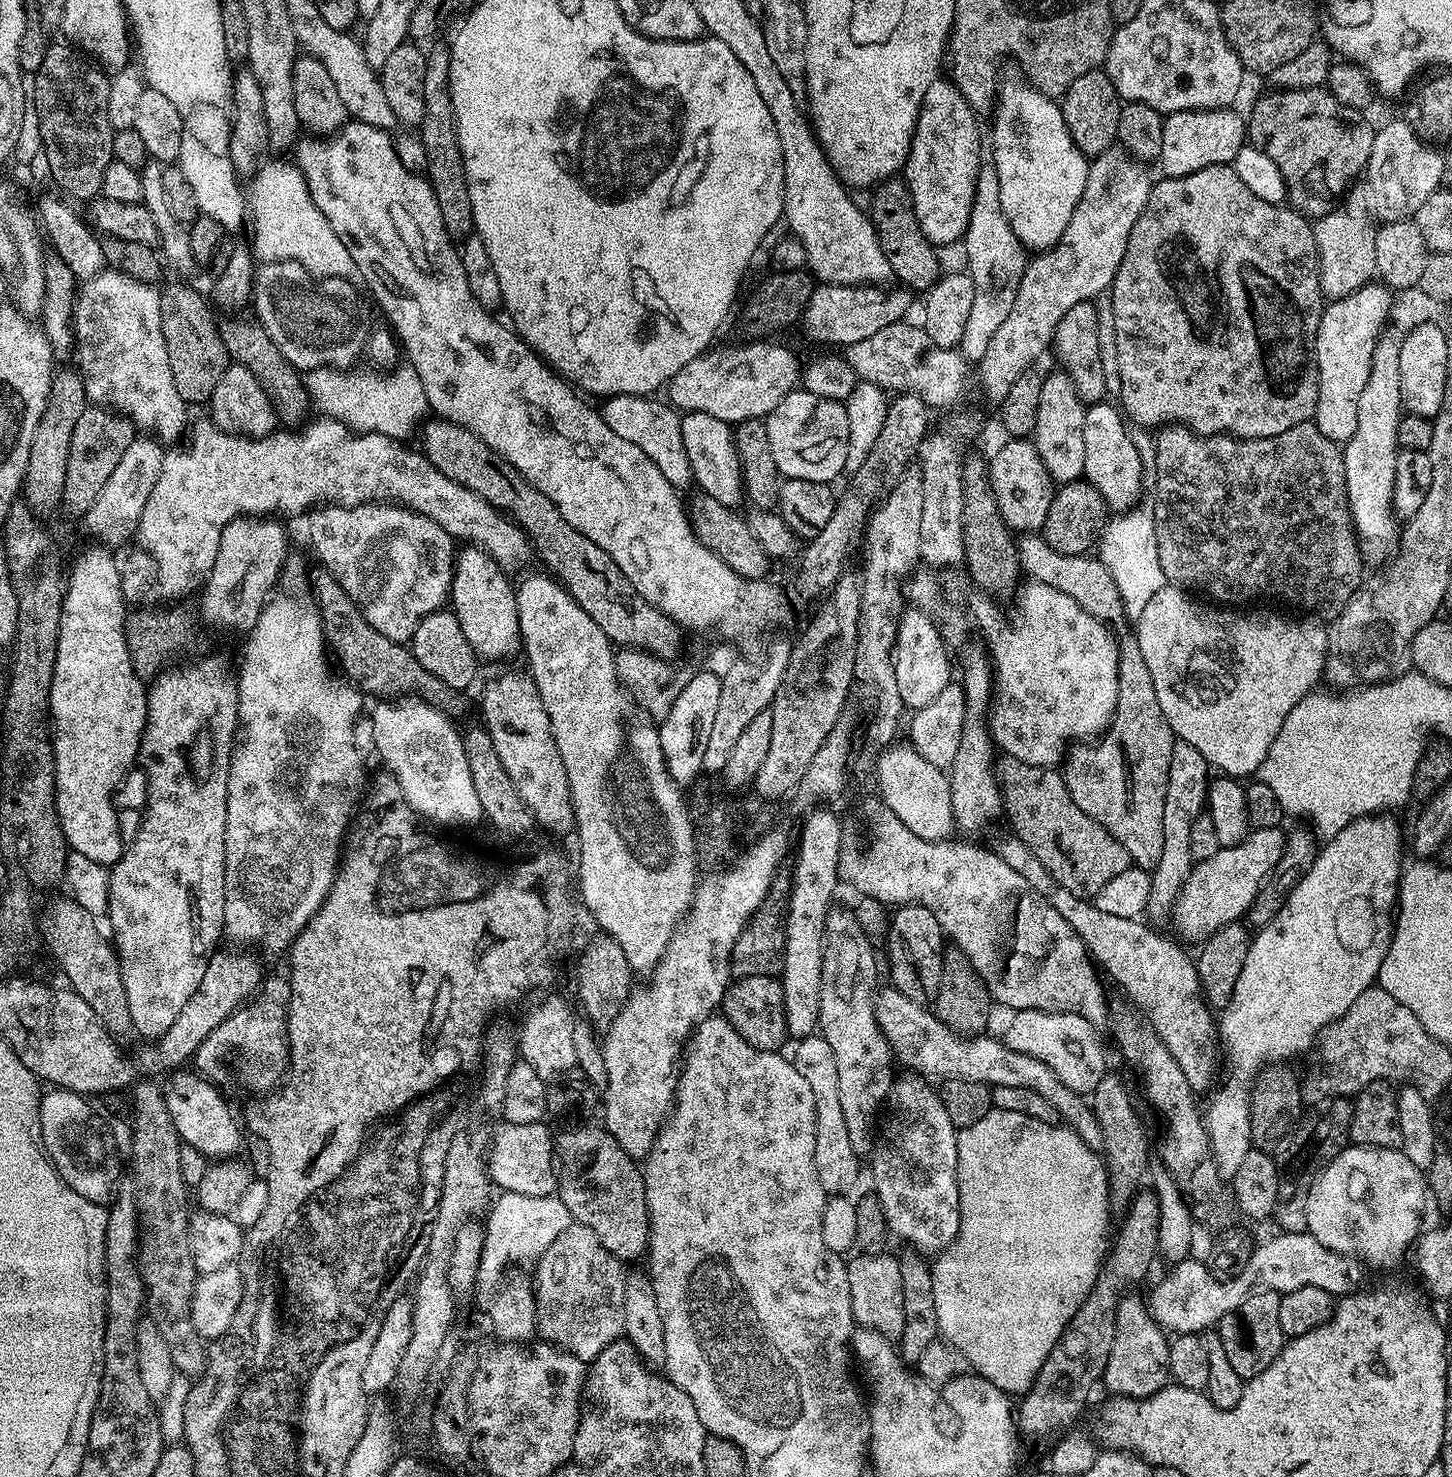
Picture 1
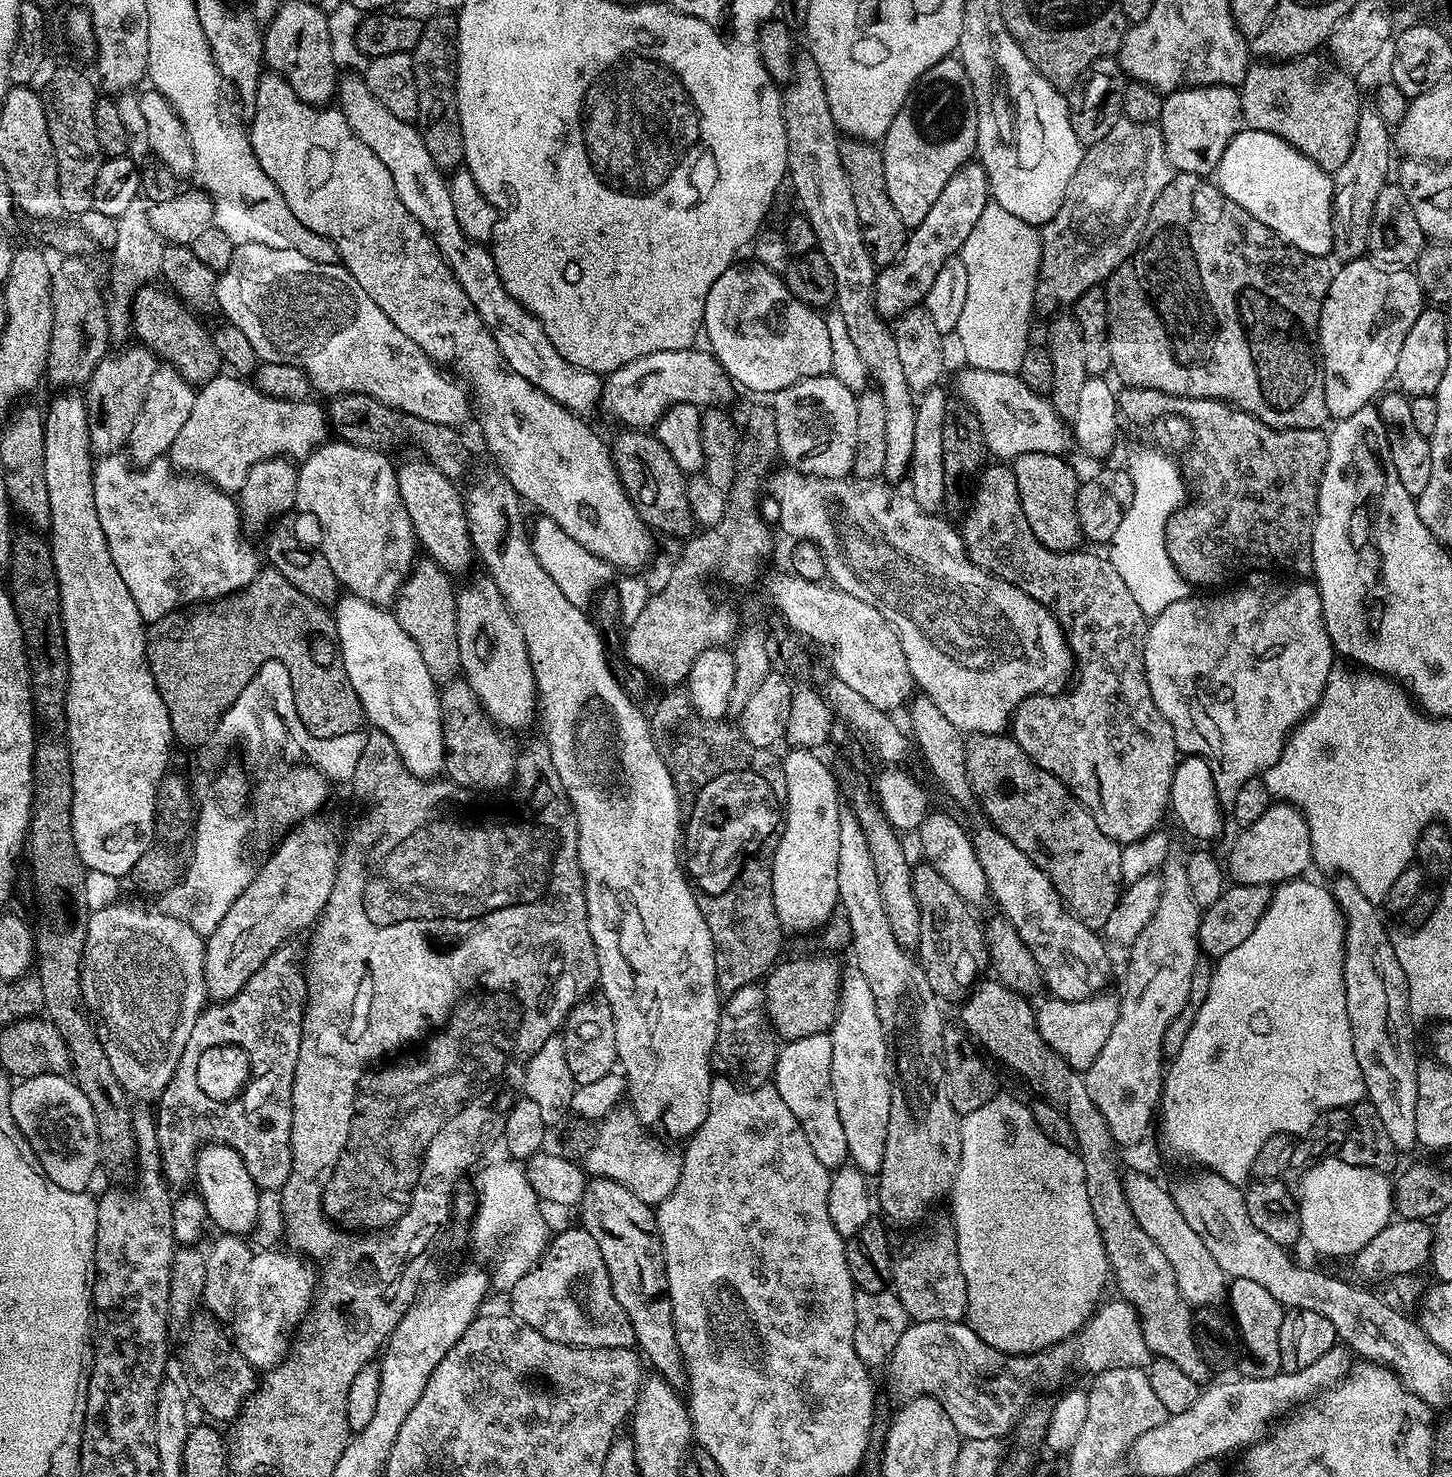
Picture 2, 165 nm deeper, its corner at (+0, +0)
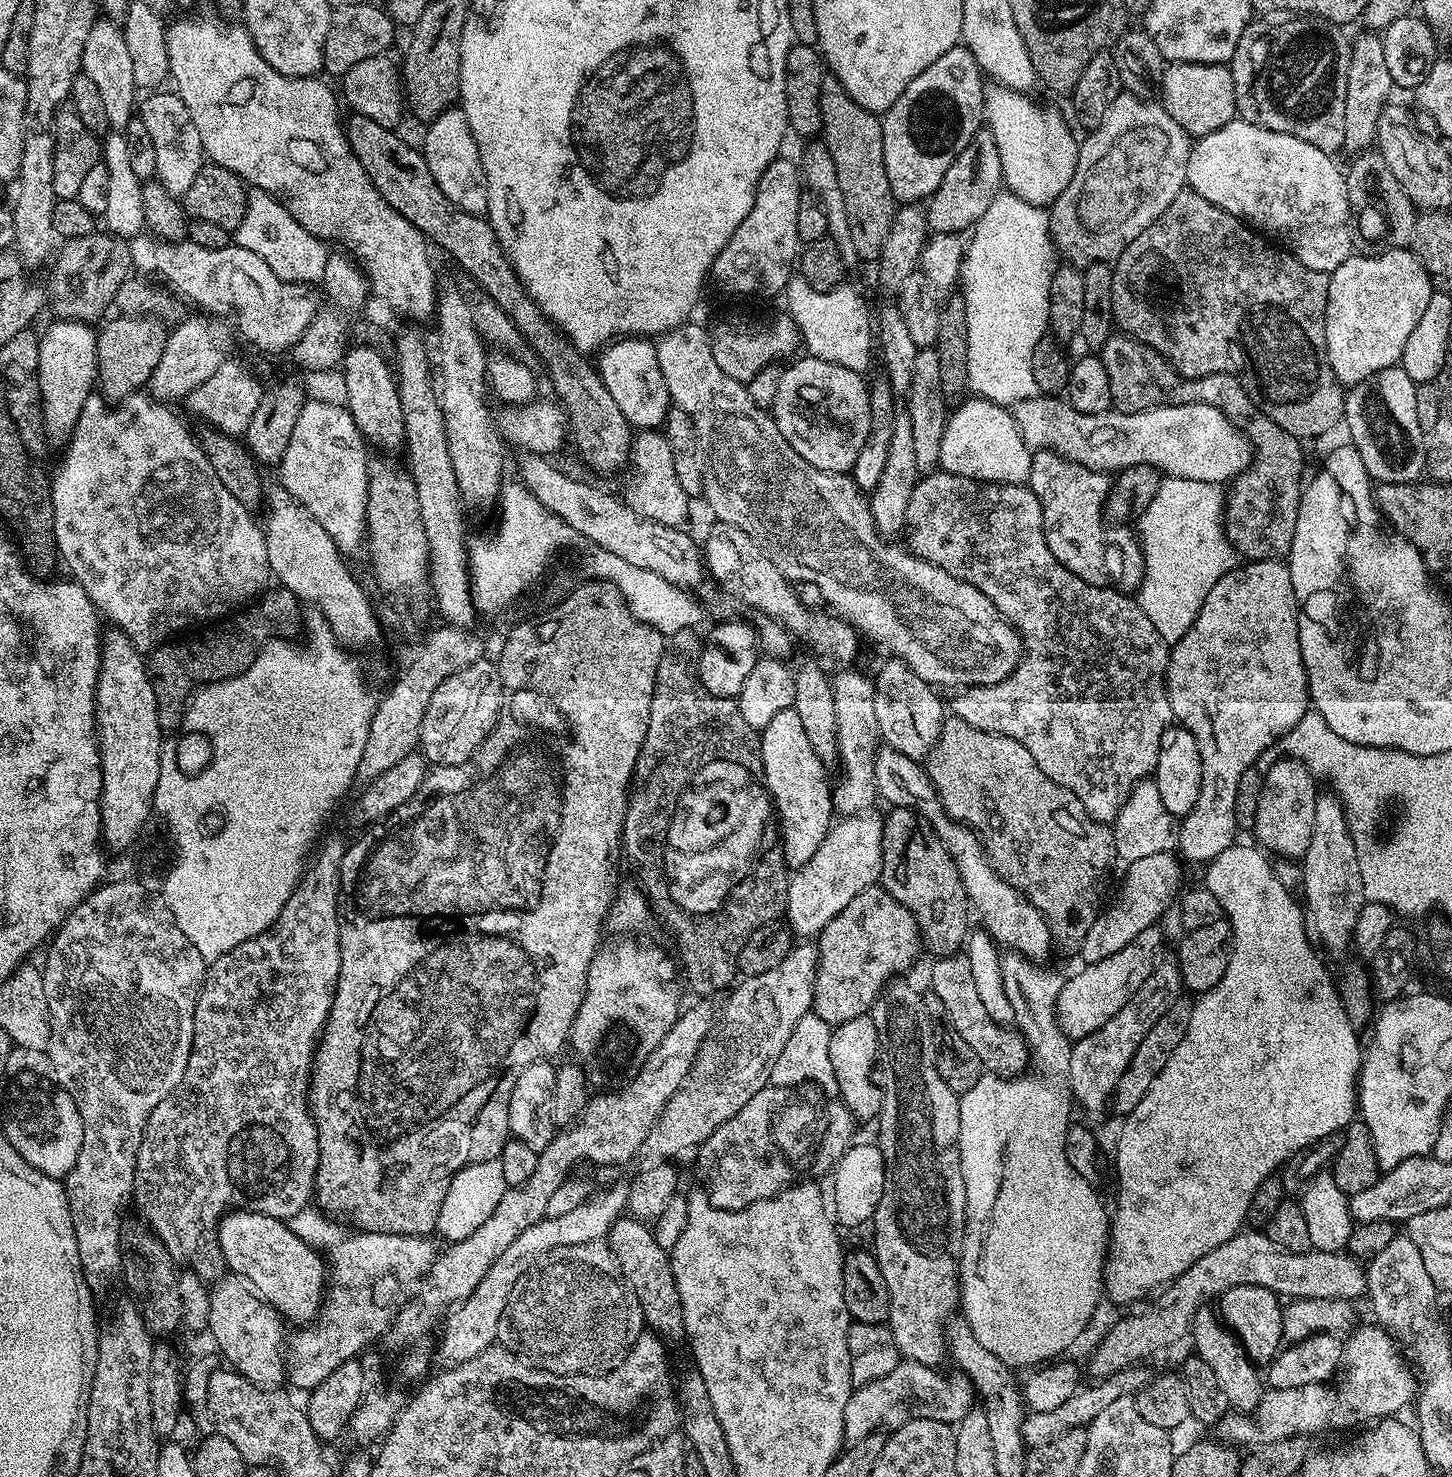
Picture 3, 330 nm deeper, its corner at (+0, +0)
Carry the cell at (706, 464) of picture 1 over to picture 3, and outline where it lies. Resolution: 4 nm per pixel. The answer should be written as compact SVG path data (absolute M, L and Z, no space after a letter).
M629 336L605 344L598 353L598 371L606 390L610 390L610 398L614 398L618 410L622 410L622 418L626 418L633 429L656 430L663 425L673 402L651 339Z

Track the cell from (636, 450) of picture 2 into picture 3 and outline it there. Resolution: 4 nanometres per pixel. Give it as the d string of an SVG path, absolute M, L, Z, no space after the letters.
M355 114L349 115L349 117L344 124L344 132L348 136L350 150L354 154L354 158L358 158L358 162L362 164L362 170L366 170L370 182L374 182L378 194L382 194L382 198L386 198L388 205L394 210L398 210L402 214L402 218L410 221L425 238L430 238L433 245L436 243L446 255L453 256L457 264L468 271L465 273L475 280L479 291L483 292L485 296L489 296L515 322L520 335L524 337L530 348L540 355L540 360L544 363L545 370L548 371L548 380L552 383L553 393L551 392L551 395L559 401L570 417L570 436L573 441L576 439L576 448L580 451L581 458L596 472L616 472L623 464L625 467L632 455L634 439L632 425L626 422L626 418L622 418L622 410L618 410L614 398L610 398L610 390L606 390L597 365L593 361L591 364L588 361L591 359L585 353L578 351L568 341L568 337L552 321L545 318L542 310L532 301L530 294L522 286L518 274L512 268L512 263L506 258L506 254L494 234L491 222L484 216L466 214L466 210L458 210L458 206L454 206L454 202L450 202L450 198L446 198L446 194L442 194L442 190L438 190L438 182L434 182L434 178L426 166L423 151L419 147L411 148L399 136L399 131L386 126L378 126L378 122L374 122L374 118Z

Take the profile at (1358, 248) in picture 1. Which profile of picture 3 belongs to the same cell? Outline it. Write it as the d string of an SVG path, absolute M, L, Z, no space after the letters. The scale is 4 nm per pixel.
M1364 30L1357 40L1351 41L1350 70L1346 70L1346 138L1344 148L1349 153L1356 154L1361 150L1368 150L1376 144L1376 131L1381 116L1389 107L1388 95L1394 92L1394 85L1390 78L1390 69L1386 67L1386 50L1382 50L1383 35L1372 30Z

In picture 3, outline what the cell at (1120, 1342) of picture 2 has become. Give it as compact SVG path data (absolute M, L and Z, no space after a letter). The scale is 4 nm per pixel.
M901 1359L890 1374L878 1378L869 1384L861 1384L853 1391L850 1402L846 1402L846 1418L844 1419L844 1438L848 1444L856 1444L862 1438L881 1430L895 1430L906 1426L906 1422L915 1420L933 1420L943 1424L957 1425L962 1418L966 1418L968 1412L973 1411L974 1403L978 1400L972 1381L963 1374L956 1376L943 1376L939 1367L931 1368L925 1364L919 1364L913 1360Z

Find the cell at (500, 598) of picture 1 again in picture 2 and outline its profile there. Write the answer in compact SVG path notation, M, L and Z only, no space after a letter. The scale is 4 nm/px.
M415 458L404 460L396 468L398 490L402 494L402 506L410 514L414 526L416 543L426 551L427 559L449 574L464 572L474 564L472 535L468 529L468 515L464 513L465 497L456 489L457 485L442 470L438 470L429 460Z

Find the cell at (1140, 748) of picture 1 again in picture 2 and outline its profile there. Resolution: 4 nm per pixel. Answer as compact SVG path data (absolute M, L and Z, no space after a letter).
M989 463L979 473L978 479L971 489L971 496L972 505L969 506L968 513L964 516L964 525L959 525L958 528L960 537L964 540L964 549L968 551L968 557L981 568L991 572L993 576L1018 586L1026 594L1030 594L1030 598L1034 598L1042 606L1049 608L1060 623L1060 627L1066 630L1068 645L1074 661L1074 680L1077 680L1077 684L1073 683L1067 690L1061 690L1055 694L1026 697L1012 714L1010 735L1032 761L1038 766L1042 766L1042 770L1054 774L1065 784L1069 792L1072 793L1072 797L1092 815L1094 822L1098 822L1098 830L1102 830L1102 834L1106 834L1106 838L1116 841L1121 846L1138 842L1161 827L1160 819L1163 818L1164 812L1166 816L1170 808L1168 803L1170 786L1174 782L1174 770L1178 763L1174 730L1170 726L1170 722L1166 722L1166 718L1162 718L1162 710L1158 710L1158 706L1154 706L1154 698L1150 694L1150 686L1146 682L1146 674L1144 673L1144 639L1148 636L1149 617L1144 615L1142 606L1138 606L1138 602L1134 602L1130 590L1126 590L1126 582L1122 582L1118 570L1114 570L1114 566L1103 555L1095 556L1092 552L1084 552L1085 550L1055 552L1042 546L1042 542L1038 542L1038 538L1034 538L1034 530L1030 530L1030 522L1026 522L1026 510L1022 510L1022 498L1018 498L1018 482L1007 463Z

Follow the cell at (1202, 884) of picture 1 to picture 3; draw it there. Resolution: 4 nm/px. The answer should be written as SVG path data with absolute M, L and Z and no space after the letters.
M1299 758L1276 760L1266 768L1254 829L1255 843L1261 849L1267 850L1273 857L1284 856L1280 858L1288 862L1304 857L1306 846L1310 846L1310 834L1314 834L1314 806L1318 795L1316 784L1317 777Z

